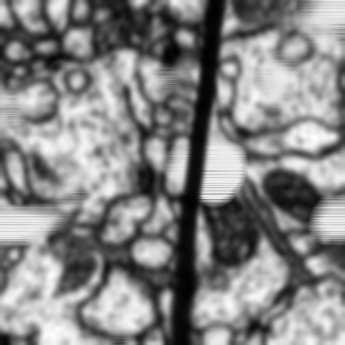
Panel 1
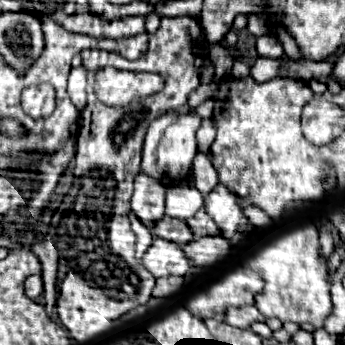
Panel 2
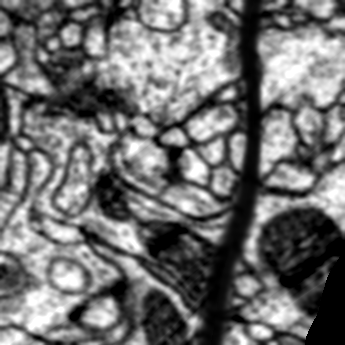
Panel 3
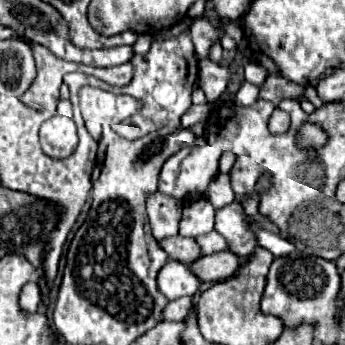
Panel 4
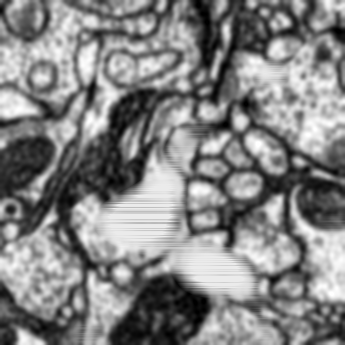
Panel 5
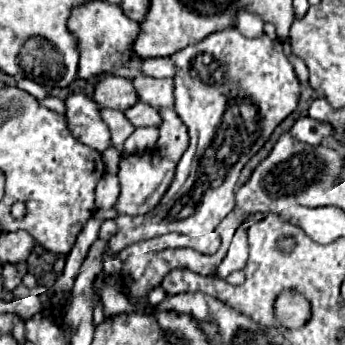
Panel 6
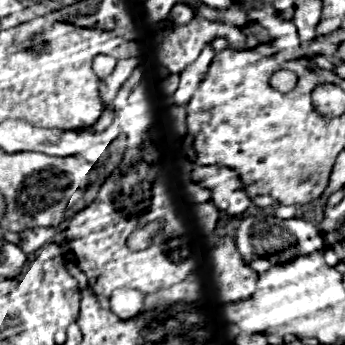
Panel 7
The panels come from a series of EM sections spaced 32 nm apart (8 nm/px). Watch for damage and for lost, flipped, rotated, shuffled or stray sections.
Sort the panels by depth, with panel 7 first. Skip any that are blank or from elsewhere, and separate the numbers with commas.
7, 1, 6, 5, 3, 2, 4

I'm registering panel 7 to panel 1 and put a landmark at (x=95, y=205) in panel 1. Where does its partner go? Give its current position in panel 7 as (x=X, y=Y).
(x=250, y=172)

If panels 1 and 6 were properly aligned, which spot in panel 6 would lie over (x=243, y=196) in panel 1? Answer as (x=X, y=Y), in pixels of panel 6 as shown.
(x=240, y=167)

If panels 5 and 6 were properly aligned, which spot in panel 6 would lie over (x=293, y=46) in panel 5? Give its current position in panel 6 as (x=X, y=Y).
(x=8, y=244)

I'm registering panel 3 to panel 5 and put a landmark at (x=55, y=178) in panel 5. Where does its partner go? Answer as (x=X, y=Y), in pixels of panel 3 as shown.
(x=183, y=294)

